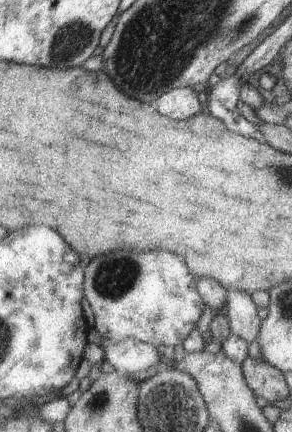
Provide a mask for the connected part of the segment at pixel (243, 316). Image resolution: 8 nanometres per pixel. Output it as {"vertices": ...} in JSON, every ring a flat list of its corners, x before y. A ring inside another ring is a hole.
{"vertices":[[227,289,227,302,223,313,229,319,232,333,247,340,247,344,258,340,261,320,257,310,257,306,253,304,252,295]]}

